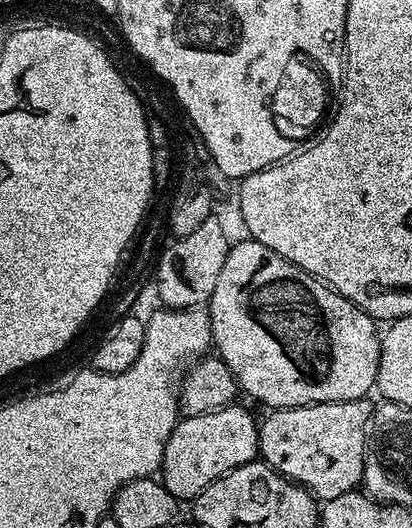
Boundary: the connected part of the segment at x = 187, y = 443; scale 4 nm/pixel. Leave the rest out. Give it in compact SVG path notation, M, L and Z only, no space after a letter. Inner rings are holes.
M234 403L223 407L219 411L211 411L207 415L195 415L178 420L176 427L171 431L171 439L167 439L165 454L161 460L159 470L159 480L161 484L171 491L171 495L176 497L178 502L189 503L194 497L199 496L215 479L225 477L233 469L238 469L240 465L245 465L249 461L258 460L257 444L259 443L258 418L253 418L241 403Z

